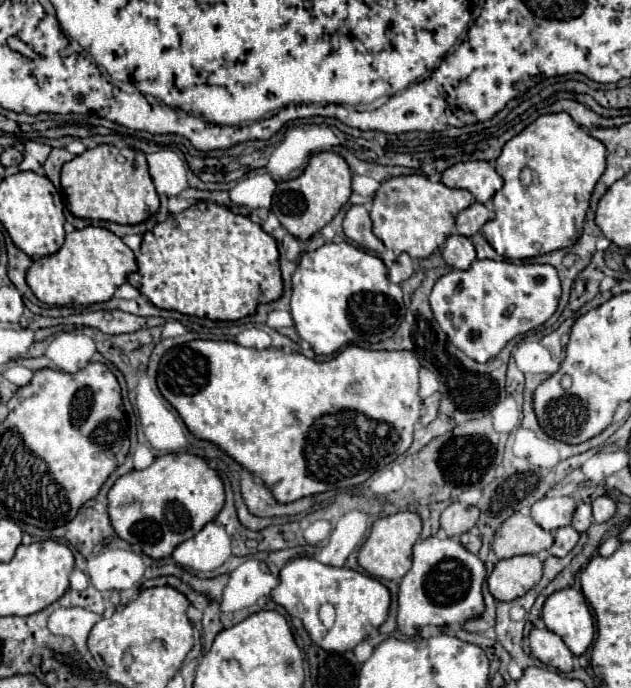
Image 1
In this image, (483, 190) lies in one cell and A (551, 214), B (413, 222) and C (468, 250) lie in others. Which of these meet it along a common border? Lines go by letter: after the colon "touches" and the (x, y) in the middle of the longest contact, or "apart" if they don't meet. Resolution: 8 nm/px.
A: touches (501, 178)
B: touches (457, 188)
C: apart

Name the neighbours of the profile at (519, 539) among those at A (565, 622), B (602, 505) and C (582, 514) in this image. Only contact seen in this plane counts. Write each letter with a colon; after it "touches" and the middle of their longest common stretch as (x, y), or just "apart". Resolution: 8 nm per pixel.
A: apart
B: apart
C: apart

